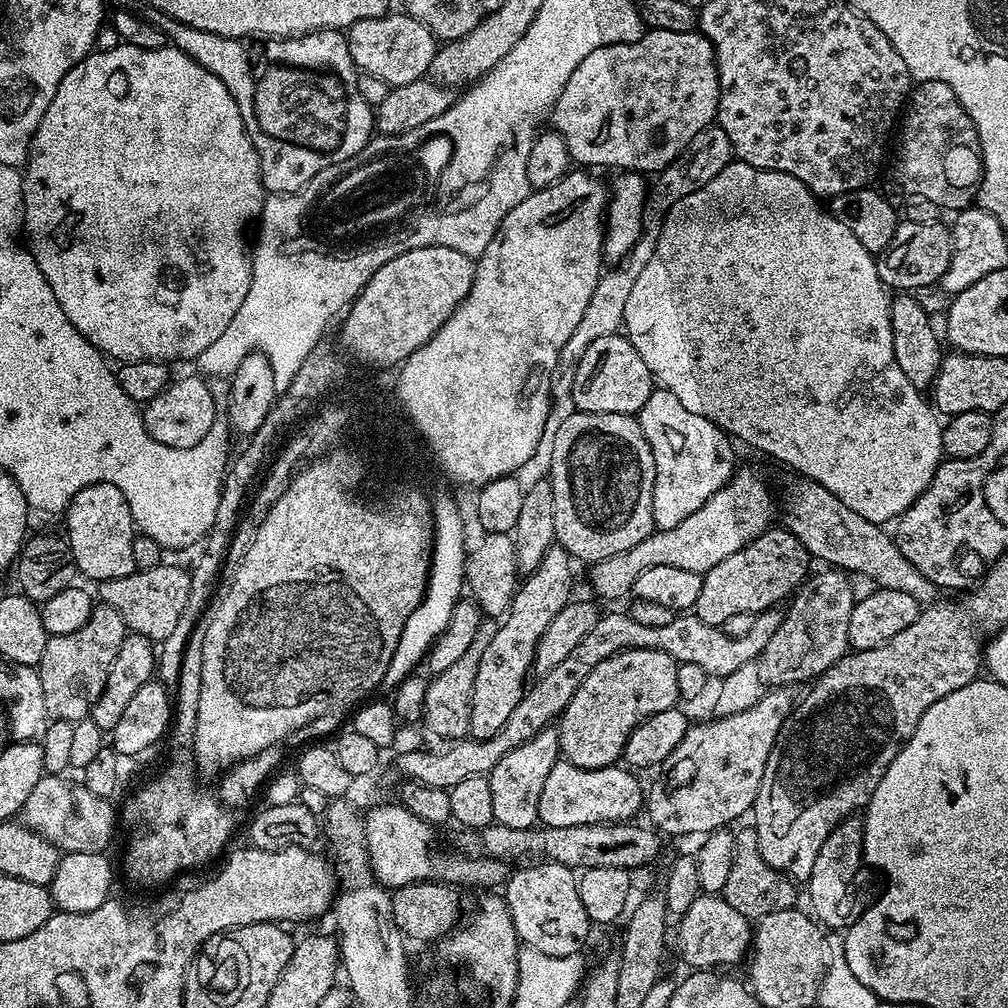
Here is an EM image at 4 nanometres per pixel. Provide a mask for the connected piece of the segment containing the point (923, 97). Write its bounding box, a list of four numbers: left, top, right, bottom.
[892,80,983,212]

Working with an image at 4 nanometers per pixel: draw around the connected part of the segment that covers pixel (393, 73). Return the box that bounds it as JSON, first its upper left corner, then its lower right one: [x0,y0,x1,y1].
[346,10,438,88]

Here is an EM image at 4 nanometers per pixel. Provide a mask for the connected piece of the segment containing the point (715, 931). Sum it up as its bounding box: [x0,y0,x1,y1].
[676,894,753,970]

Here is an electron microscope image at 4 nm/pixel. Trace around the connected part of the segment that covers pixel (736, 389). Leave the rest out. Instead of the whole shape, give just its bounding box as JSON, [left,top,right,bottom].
[622,162,944,526]

